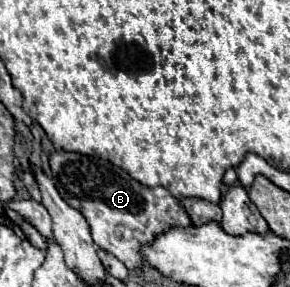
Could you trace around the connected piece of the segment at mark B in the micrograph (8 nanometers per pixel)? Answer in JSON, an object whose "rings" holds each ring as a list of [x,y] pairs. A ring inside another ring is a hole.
{"rings":[[[57,151],[49,157],[51,177],[59,195],[87,219],[93,243],[115,255],[127,269],[141,269],[145,259],[141,247],[171,227],[191,227],[185,207],[165,187],[145,187],[131,179],[123,169],[103,159],[91,159],[79,153]]]}

